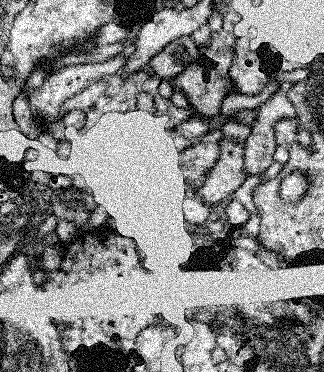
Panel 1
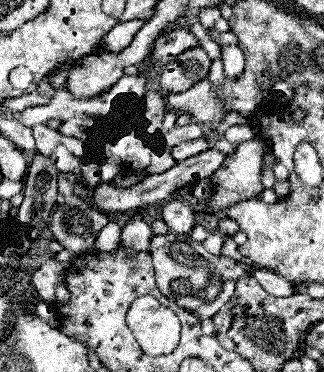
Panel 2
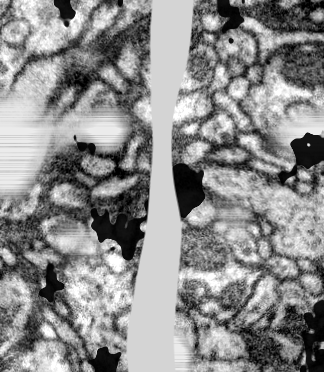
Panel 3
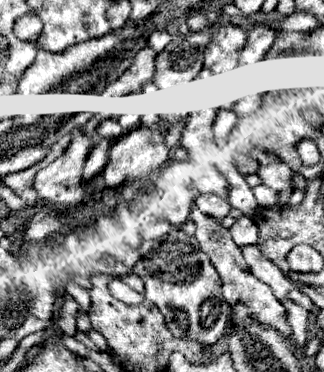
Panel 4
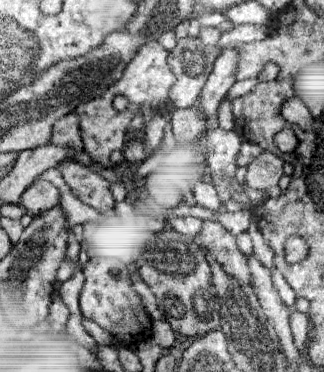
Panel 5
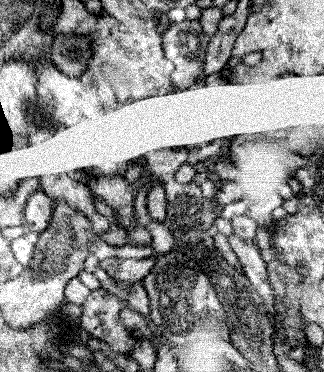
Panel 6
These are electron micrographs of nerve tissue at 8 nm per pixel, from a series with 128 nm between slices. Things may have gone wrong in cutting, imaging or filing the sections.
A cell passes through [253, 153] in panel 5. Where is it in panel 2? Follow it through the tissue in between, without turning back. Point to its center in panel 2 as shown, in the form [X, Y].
[154, 188]

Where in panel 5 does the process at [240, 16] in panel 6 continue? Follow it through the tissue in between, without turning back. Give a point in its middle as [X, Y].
[224, 75]

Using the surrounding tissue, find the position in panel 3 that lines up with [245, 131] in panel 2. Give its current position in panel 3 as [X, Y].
[255, 130]

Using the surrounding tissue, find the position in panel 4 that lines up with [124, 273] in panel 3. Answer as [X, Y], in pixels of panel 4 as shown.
[149, 288]

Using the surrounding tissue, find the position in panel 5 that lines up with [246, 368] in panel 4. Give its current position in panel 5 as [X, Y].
[241, 359]

